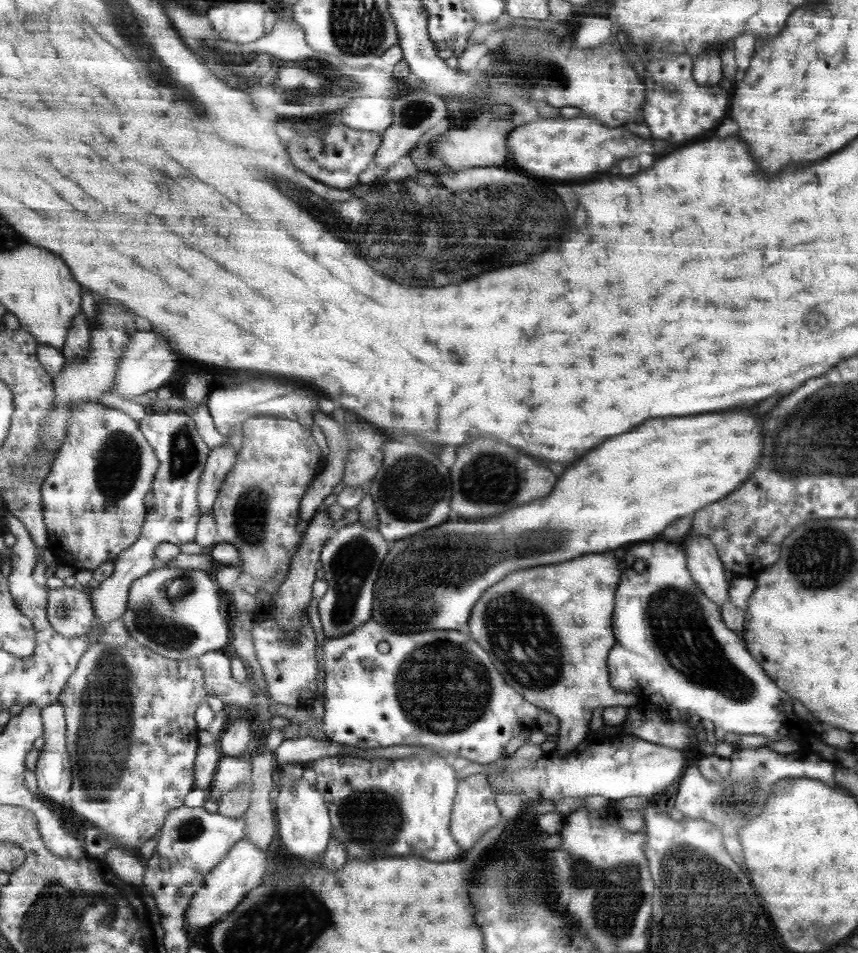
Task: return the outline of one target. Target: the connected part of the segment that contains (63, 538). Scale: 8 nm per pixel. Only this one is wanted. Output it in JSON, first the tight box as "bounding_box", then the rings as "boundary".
{"bounding_box":[42,402,160,571],"boundary":[[[80,402],[70,418],[70,426],[66,432],[62,448],[54,458],[51,465],[51,472],[46,481],[42,484],[43,506],[45,510],[44,518],[48,530],[50,531],[50,548],[49,550],[55,556],[57,562],[63,566],[70,566],[74,570],[94,571],[104,562],[116,562],[119,555],[133,546],[142,536],[142,530],[147,519],[147,494],[154,490],[154,482],[158,476],[160,467],[160,458],[155,452],[154,446],[148,441],[142,431],[141,421],[131,418],[124,410],[107,406],[101,402]]]}

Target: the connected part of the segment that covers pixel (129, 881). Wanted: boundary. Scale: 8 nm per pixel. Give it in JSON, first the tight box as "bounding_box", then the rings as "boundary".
{"bounding_box":[105,848,147,888],"boundary":[[[111,848],[105,855],[105,862],[111,862],[111,869],[127,885],[139,888],[141,884],[144,884],[147,867],[143,862],[139,862],[131,852],[123,848]]]}

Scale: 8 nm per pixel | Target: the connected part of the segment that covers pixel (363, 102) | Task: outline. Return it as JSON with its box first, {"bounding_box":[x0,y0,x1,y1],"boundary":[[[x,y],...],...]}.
{"bounding_box":[340,98,394,135],"boundary":[[[357,98],[340,117],[351,128],[383,135],[394,121],[393,103],[389,98]]]}

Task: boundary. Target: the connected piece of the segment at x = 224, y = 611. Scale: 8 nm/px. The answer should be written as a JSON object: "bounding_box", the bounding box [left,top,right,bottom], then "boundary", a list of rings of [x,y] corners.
{"bounding_box":[122,564,234,660],"boundary":[[[161,564],[146,577],[133,582],[128,607],[122,619],[131,638],[140,645],[151,647],[151,650],[167,658],[183,660],[200,657],[211,651],[224,652],[225,646],[229,644],[233,617],[234,611],[230,606],[228,593],[220,587],[214,576],[207,574],[207,571],[171,568]]]}

